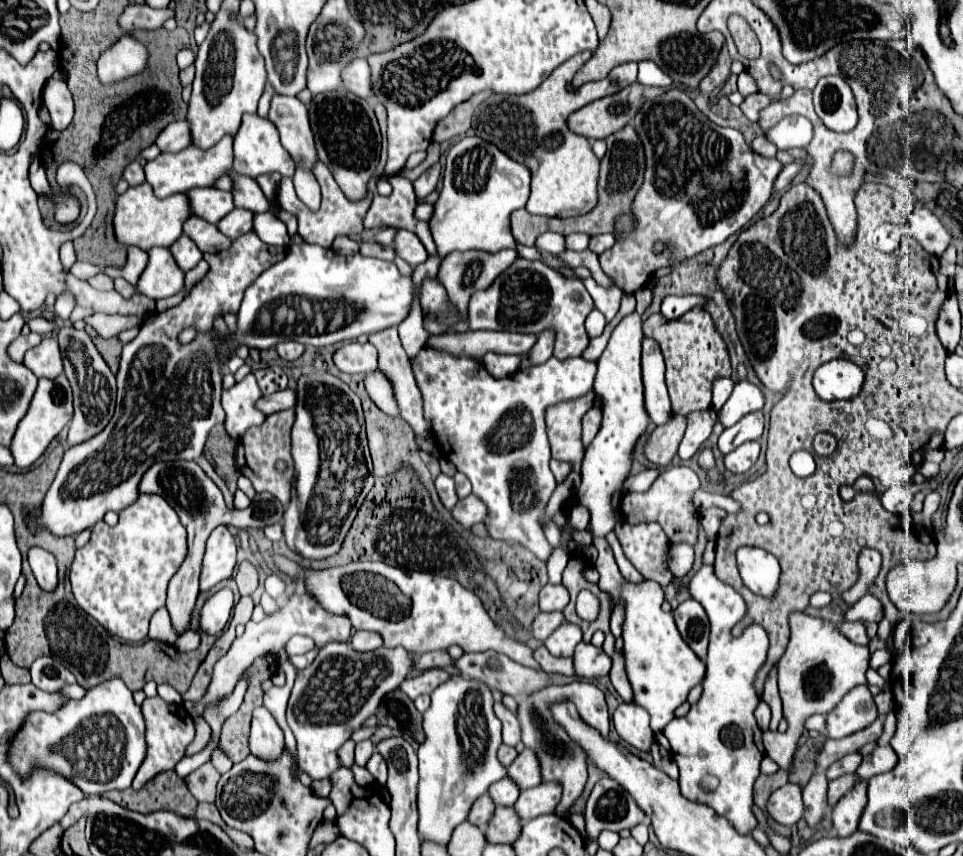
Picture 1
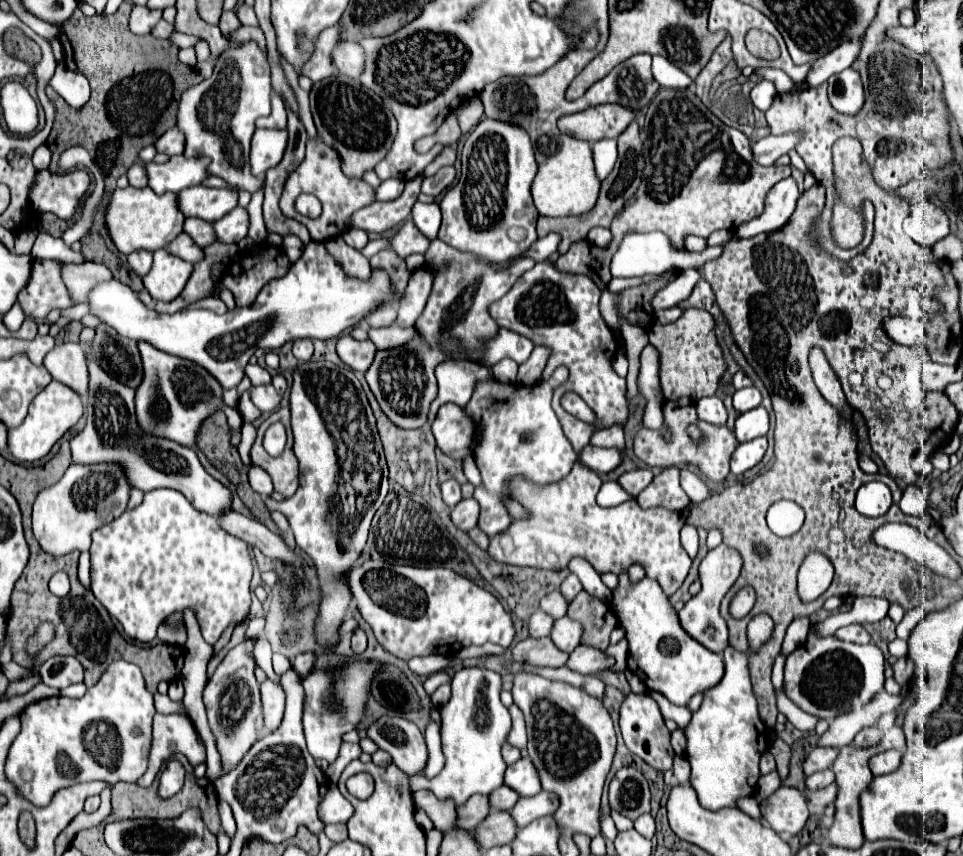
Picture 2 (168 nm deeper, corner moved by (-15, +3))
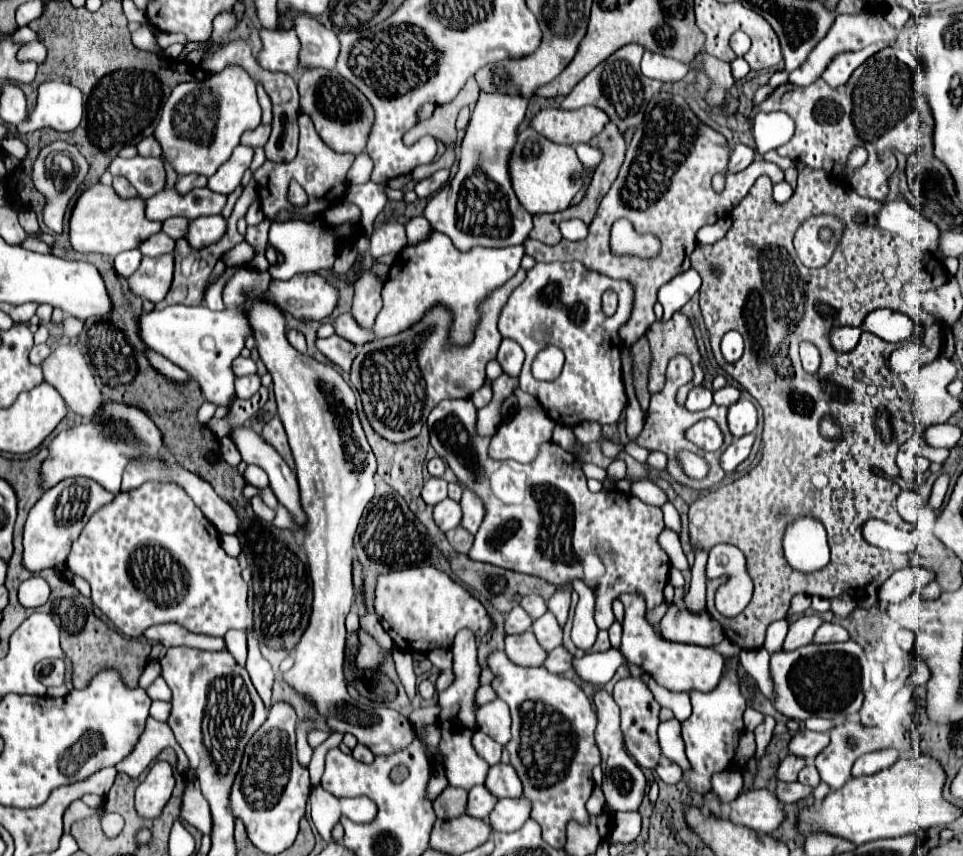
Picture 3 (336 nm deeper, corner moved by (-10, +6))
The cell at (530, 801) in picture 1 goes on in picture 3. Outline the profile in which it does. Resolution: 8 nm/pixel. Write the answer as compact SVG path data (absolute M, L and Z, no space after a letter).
M523 797L517 799L499 799L491 815L487 817L487 823L493 831L511 833L519 829L529 819L529 805L523 801Z

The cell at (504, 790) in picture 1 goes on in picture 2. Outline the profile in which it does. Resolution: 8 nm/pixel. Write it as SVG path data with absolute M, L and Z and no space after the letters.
M500 786L496 792L492 792L492 808L494 810L512 810L514 804L518 802L520 794L512 790L510 786Z

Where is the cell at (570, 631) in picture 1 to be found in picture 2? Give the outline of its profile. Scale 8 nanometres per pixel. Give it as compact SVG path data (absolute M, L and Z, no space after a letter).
M564 616L564 618L558 618L554 628L552 628L552 634L550 638L554 640L554 644L564 650L564 652L572 652L576 646L580 646L580 638L582 638L582 624Z

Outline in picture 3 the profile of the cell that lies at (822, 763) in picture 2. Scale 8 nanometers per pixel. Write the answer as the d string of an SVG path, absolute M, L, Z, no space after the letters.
M787 755L781 763L779 763L779 767L777 767L777 781L797 781L797 773L799 773L799 769L803 769L803 759L801 757L791 757L791 755Z

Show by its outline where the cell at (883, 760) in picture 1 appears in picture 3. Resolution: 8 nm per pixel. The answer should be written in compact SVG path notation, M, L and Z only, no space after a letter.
M883 749L875 753L867 753L859 757L851 769L851 777L861 777L861 775L873 775L879 773L887 767L891 767L897 761L897 751L895 749Z

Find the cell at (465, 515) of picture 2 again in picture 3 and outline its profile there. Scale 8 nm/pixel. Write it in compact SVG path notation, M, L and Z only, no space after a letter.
M445 499L441 503L437 503L433 507L433 519L435 519L435 525L441 529L441 531L449 531L449 529L455 529L461 521L461 509L459 509L459 503L453 501L453 499Z

